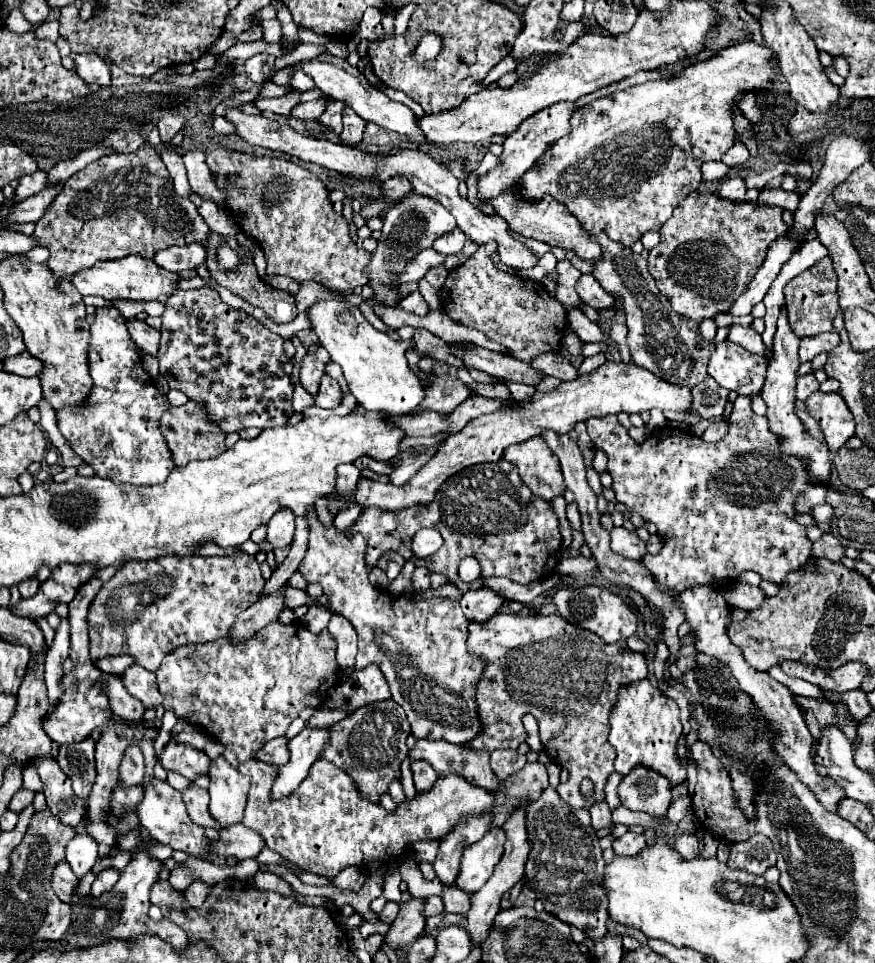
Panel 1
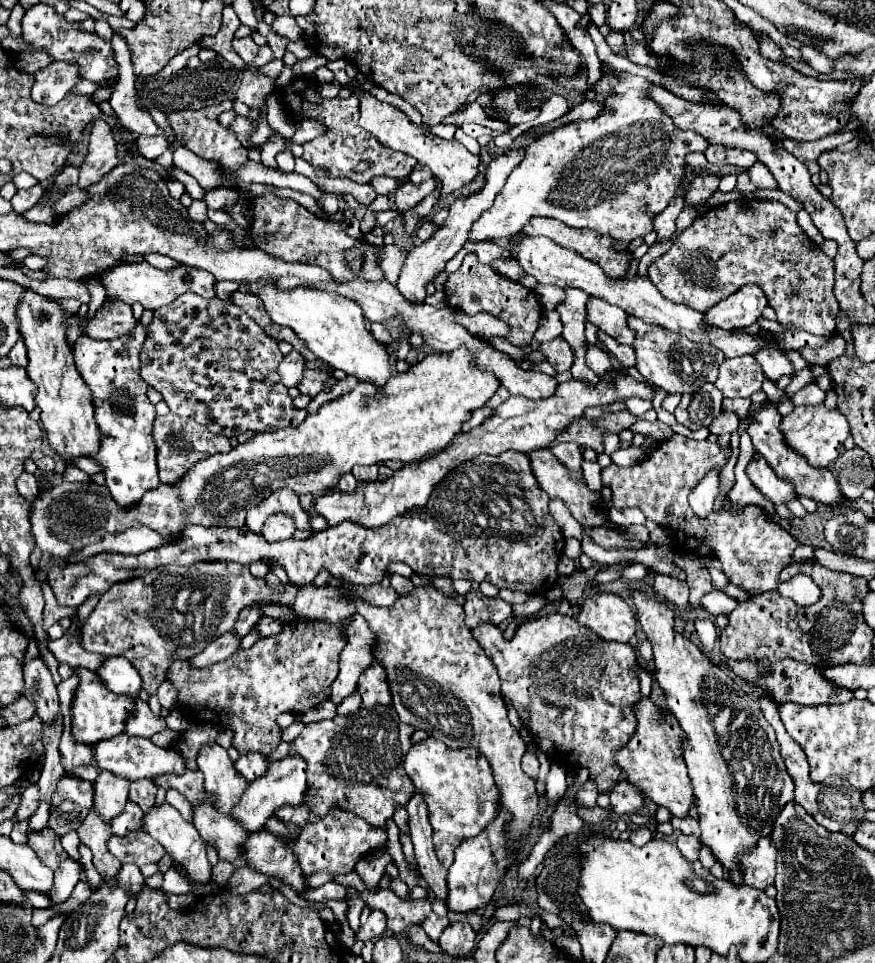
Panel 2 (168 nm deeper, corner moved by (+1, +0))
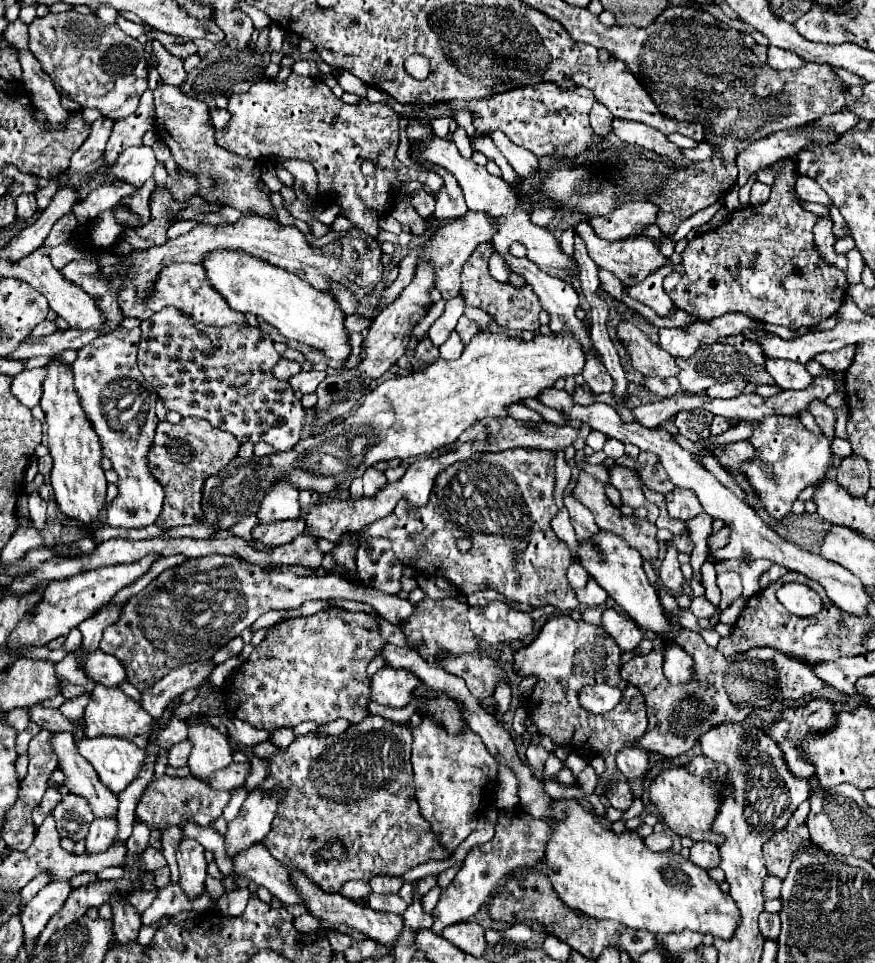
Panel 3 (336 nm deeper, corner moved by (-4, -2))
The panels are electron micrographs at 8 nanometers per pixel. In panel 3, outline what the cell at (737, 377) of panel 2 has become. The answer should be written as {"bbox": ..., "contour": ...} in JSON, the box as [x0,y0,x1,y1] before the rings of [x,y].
{"bbox":[706,380,746,398],"contour":[[[734,380],[734,382],[726,382],[726,384],[714,384],[712,388],[706,390],[706,394],[710,398],[736,398],[742,388],[746,386],[744,380]]]}

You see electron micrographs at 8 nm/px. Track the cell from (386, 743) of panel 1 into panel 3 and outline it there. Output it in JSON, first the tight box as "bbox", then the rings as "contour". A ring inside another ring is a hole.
{"bbox":[258,716,450,892],"contour":[[[368,716],[338,736],[306,734],[298,736],[286,750],[274,752],[266,758],[270,772],[258,790],[274,792],[280,784],[286,794],[278,802],[272,830],[262,844],[276,860],[300,870],[324,892],[340,892],[344,882],[368,882],[376,874],[404,876],[418,864],[450,858],[450,852],[420,816],[414,798],[410,744],[408,726]],[[332,842],[340,842],[346,854],[338,862],[316,858]]]}

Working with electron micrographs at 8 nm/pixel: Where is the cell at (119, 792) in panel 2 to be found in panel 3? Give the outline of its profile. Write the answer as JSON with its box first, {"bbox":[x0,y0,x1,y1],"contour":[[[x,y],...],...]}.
{"bbox":[86,820,116,854],"contour":[[[94,820],[90,826],[86,842],[86,854],[98,854],[110,848],[116,836],[116,820]]]}

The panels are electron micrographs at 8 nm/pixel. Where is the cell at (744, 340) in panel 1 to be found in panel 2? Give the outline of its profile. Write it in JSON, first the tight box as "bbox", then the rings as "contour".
{"bbox":[753,348,795,380],"contour":[[[775,348],[757,350],[753,356],[763,366],[763,372],[765,372],[765,376],[769,380],[779,380],[781,376],[795,372],[793,366],[791,366],[791,362],[787,362],[787,356],[781,354],[779,350],[775,350]]]}

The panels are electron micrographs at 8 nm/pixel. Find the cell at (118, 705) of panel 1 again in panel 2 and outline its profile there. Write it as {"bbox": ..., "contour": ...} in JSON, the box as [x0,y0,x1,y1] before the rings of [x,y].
{"bbox":[125,700,165,738],"contour":[[[135,700],[135,710],[133,714],[127,718],[125,722],[125,732],[129,736],[145,736],[151,738],[153,734],[161,732],[165,728],[165,720],[163,718],[155,718],[149,710],[149,704],[143,700]]]}

